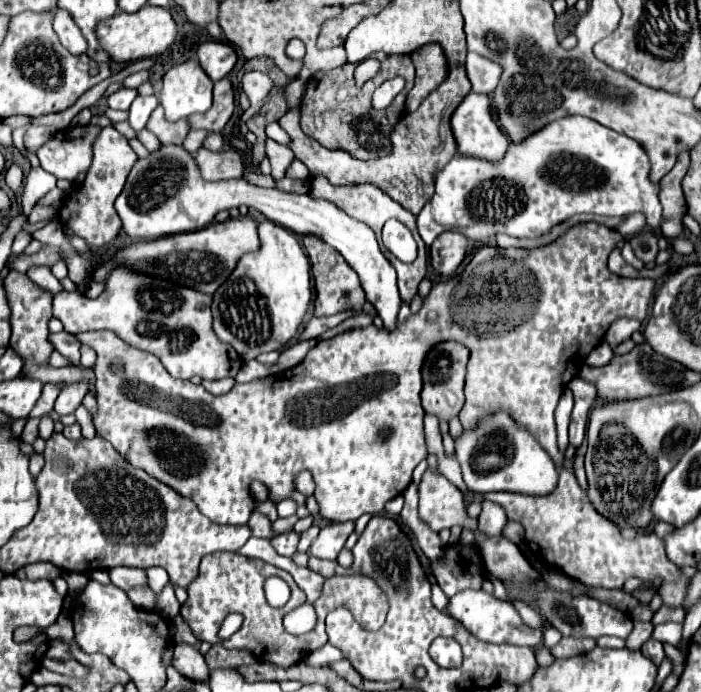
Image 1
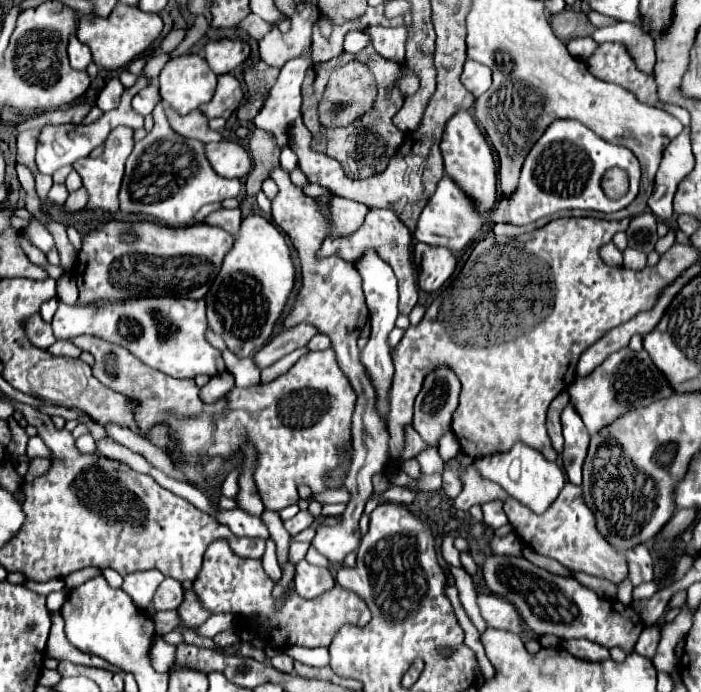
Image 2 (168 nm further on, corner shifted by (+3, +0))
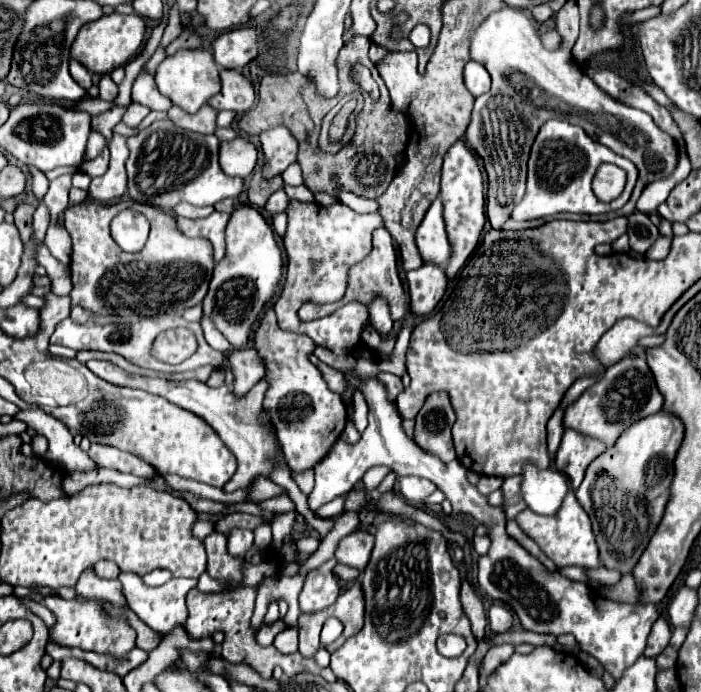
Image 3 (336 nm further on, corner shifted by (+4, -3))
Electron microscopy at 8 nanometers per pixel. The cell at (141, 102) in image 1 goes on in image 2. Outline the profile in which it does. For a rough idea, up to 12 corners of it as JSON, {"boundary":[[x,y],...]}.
{"boundary":[[149,83],[133,97],[133,109],[149,115],[159,101],[159,89]]}

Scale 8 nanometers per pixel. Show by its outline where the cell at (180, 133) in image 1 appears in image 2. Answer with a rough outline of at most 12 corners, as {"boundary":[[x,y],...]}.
{"boundary":[[165,105],[171,127],[203,143],[221,141],[199,109],[179,115]]}

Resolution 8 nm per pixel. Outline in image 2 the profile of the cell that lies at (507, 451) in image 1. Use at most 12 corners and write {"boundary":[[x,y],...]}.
{"boundary":[[517,443],[473,463],[543,513],[565,485],[559,465]]}

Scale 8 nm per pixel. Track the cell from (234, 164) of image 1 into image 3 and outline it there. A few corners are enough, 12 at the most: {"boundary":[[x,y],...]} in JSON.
{"boundary":[[244,138],[220,144],[220,168],[248,178],[258,152]]}

